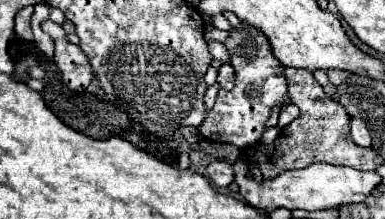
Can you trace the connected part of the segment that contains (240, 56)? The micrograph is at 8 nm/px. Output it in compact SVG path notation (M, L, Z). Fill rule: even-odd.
M244 23L240 29L232 29L224 45L230 53L230 63L234 65L236 71L236 85L232 91L224 91L224 89L218 91L216 103L208 111L208 117L198 127L198 131L202 137L212 141L232 143L236 147L248 147L260 141L266 129L266 121L270 117L270 109L276 103L284 103L284 101L290 103L286 95L286 81L284 75L280 73L282 63L272 55L268 39L260 31L250 29Z

